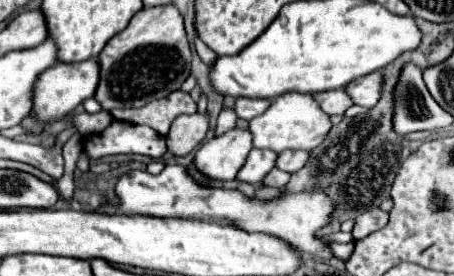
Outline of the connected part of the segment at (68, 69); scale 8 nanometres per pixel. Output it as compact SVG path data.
M87 59L81 63L59 63L45 73L39 75L37 87L35 87L35 101L33 101L33 115L37 115L39 121L49 123L53 119L61 119L67 113L73 113L73 109L83 103L87 97L95 95L99 83L99 63L97 59Z

